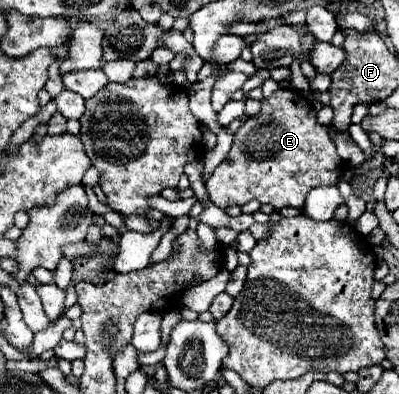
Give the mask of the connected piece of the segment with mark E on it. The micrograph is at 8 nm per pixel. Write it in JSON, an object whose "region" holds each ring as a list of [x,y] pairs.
{"region":[[[283,89],[283,91],[275,91],[271,95],[271,99],[263,99],[261,111],[257,115],[249,117],[239,127],[227,159],[215,169],[215,173],[207,181],[207,193],[209,193],[209,199],[221,209],[225,209],[229,203],[245,205],[251,199],[257,199],[259,203],[269,203],[277,211],[283,207],[301,209],[307,193],[313,187],[333,185],[333,183],[337,183],[337,177],[341,173],[343,173],[343,161],[337,155],[335,143],[331,141],[327,127],[317,123],[315,111],[303,95],[299,95],[291,89],[287,89],[287,91]]]}

